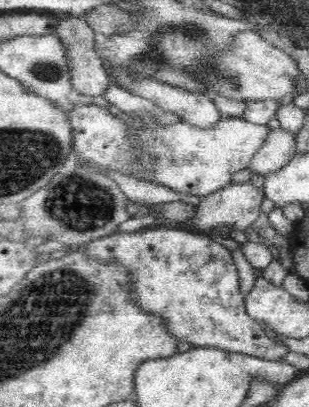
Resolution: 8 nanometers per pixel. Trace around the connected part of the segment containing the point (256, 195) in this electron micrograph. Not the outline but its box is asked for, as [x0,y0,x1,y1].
[180,180,267,233]

